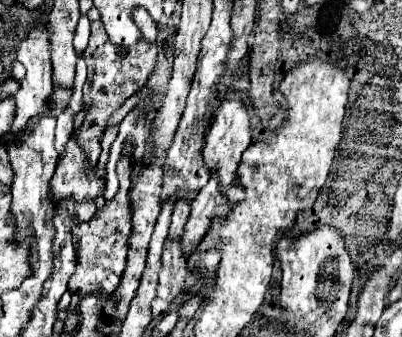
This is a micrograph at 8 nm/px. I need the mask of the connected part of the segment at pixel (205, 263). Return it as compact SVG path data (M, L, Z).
M216 249L201 254L193 252L188 259L188 268L191 271L195 268L200 268L201 277L211 280L218 269L219 261L220 252Z

